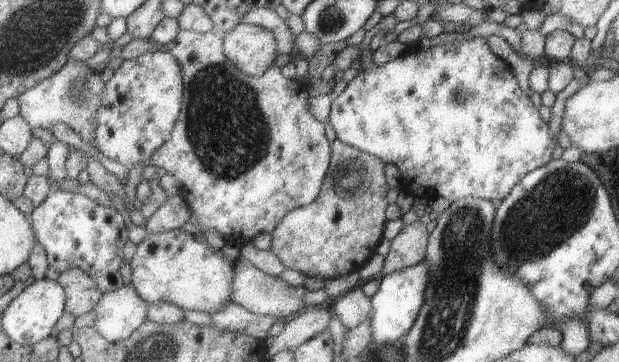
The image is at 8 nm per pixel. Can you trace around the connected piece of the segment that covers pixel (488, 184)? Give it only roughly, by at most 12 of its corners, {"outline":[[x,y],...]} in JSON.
{"outline":[[485,38],[360,70],[343,144],[498,204],[553,138]]}

